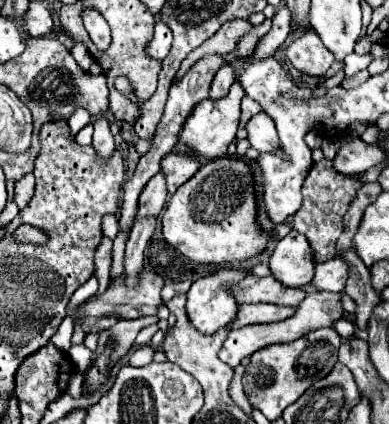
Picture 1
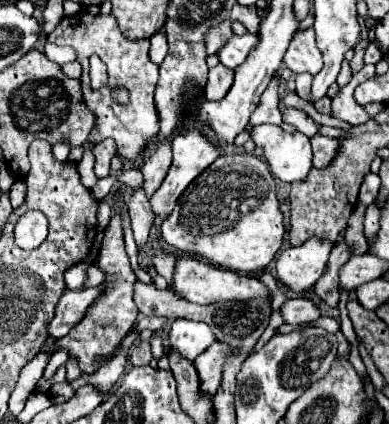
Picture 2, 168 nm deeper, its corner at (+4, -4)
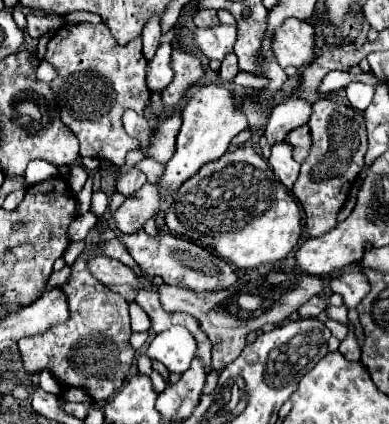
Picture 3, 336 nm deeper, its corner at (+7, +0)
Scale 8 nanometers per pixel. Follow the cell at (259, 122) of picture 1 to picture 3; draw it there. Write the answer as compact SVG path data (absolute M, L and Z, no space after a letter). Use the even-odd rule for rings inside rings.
M285 141L273 143L271 157L267 161L269 161L271 169L275 171L275 175L279 177L279 181L287 189L291 189L291 185L295 183L295 179L299 175L299 163L293 159L293 145L285 143Z

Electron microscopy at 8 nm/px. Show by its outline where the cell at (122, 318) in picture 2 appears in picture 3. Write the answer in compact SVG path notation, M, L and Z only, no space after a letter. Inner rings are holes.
M85 251L77 257L75 265L71 265L73 273L63 285L63 291L69 297L71 319L45 331L45 335L51 337L49 341L45 341L45 335L21 339L19 351L27 373L39 373L49 367L63 385L83 387L95 401L107 401L123 385L135 351L129 345L129 303L89 275L87 261L91 255L93 253Z

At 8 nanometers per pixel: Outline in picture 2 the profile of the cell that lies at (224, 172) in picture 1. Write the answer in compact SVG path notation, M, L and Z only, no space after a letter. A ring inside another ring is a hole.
M228 153L216 159L180 195L174 211L162 223L162 237L182 253L196 255L216 267L240 273L266 269L286 237L268 165L252 153Z

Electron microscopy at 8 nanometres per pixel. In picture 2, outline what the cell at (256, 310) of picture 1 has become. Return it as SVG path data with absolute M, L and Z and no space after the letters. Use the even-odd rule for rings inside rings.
M288 297L280 309L282 317L290 325L300 325L300 323L312 323L320 317L318 305L314 305L312 299L308 297Z

